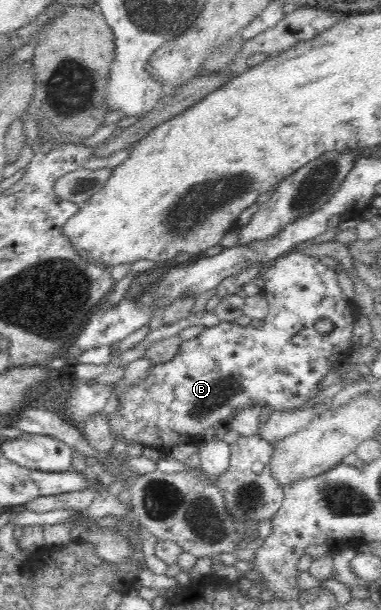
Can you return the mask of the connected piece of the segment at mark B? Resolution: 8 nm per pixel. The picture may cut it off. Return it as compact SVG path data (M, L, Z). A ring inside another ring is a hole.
M292 251L287 255L281 256L278 260L263 270L259 276L264 280L263 293L268 300L268 314L265 316L265 324L262 328L254 328L251 325L239 326L235 322L221 322L217 326L207 327L198 336L193 339L185 340L179 347L179 352L169 361L153 365L146 377L136 385L127 385L127 383L120 382L115 386L113 395L117 399L118 409L115 409L110 415L108 415L108 421L111 427L111 432L114 438L120 436L128 445L129 444L141 444L147 448L167 448L177 444L187 443L196 444L201 443L203 439L203 432L207 428L215 426L221 419L231 416L231 413L236 408L246 408L250 403L266 402L275 411L286 411L293 409L302 409L305 406L305 402L309 402L311 398L319 396L321 394L321 388L319 388L319 382L334 370L335 364L338 366L341 363L348 361L350 353L352 352L355 344L353 342L353 324L356 316L354 315L349 300L344 294L339 283L337 283L337 273L333 268L327 268L325 264L321 264L319 258L312 258L311 256L305 256L299 251ZM321 318L327 318L334 323L334 330L329 335L321 335L315 329L315 324L321 320Z

